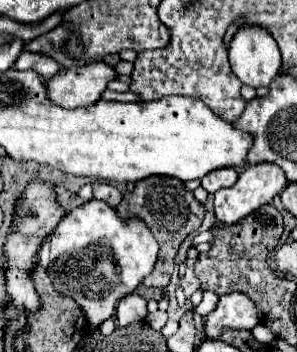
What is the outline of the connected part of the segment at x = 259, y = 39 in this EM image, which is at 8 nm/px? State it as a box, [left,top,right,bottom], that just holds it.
[231,26,279,88]

